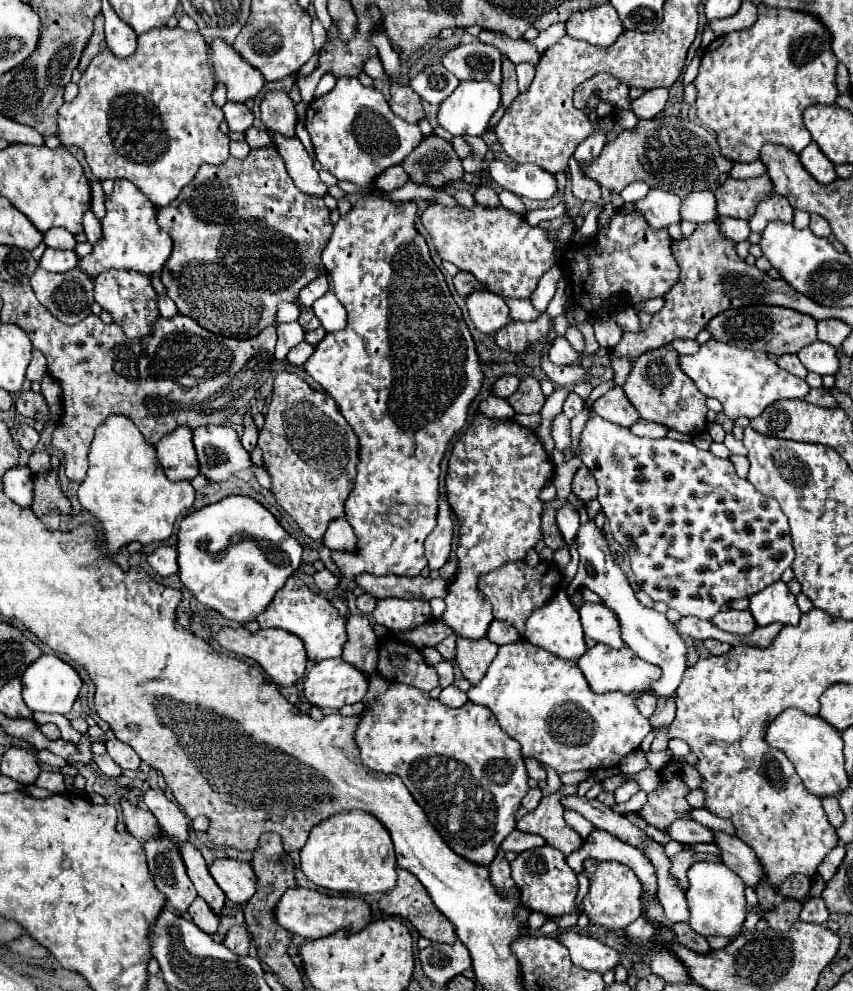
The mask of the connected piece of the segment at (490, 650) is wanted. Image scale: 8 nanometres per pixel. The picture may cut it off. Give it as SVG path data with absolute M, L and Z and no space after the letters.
M457 637L457 655L455 663L459 665L463 677L475 685L483 679L489 663L493 661L499 645L491 643L487 637L483 639L465 639Z

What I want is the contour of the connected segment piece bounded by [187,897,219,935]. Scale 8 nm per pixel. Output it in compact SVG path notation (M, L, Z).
M197 897L191 907L187 909L187 913L191 915L191 921L201 929L201 931L207 931L209 935L213 935L217 931L217 925L219 925L219 917L205 905L205 901L201 897Z

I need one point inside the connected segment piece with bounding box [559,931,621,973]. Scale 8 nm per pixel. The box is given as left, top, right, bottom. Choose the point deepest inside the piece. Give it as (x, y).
(587, 952)

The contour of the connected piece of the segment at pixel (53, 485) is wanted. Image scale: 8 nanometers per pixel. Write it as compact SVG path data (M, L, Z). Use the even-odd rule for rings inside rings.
M57 471L39 473L39 475L35 475L35 501L33 501L31 509L37 517L41 517L53 507L57 507L65 515L71 513L71 503L61 493L61 487L59 487Z

